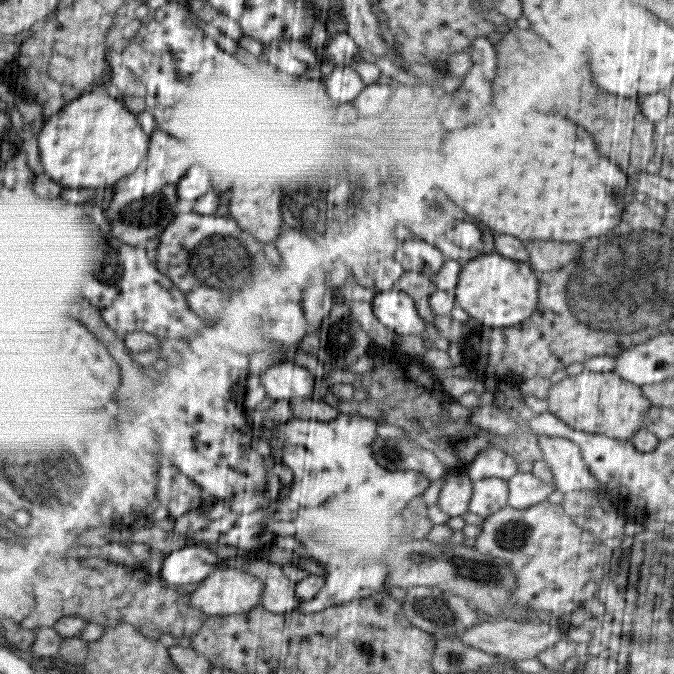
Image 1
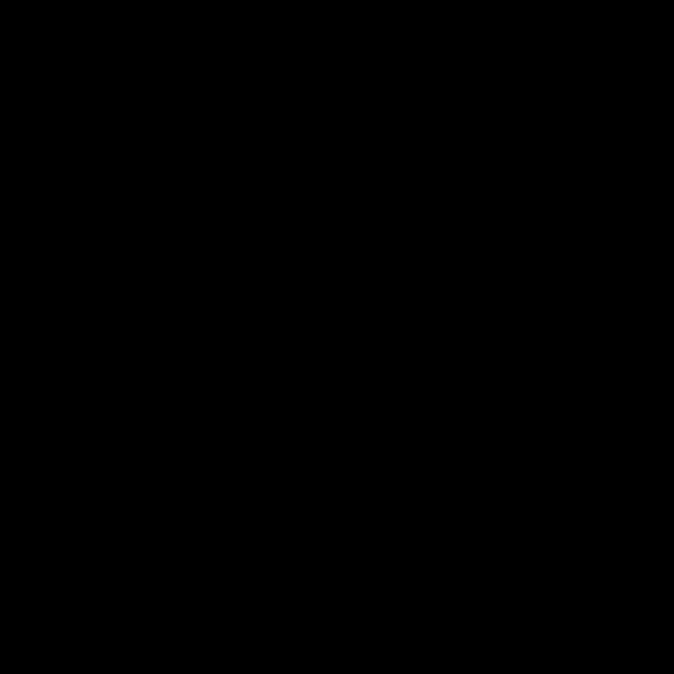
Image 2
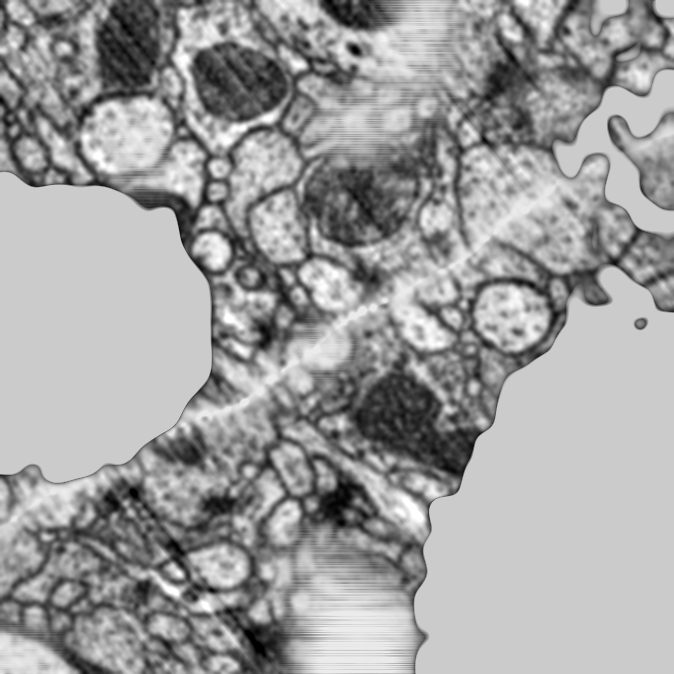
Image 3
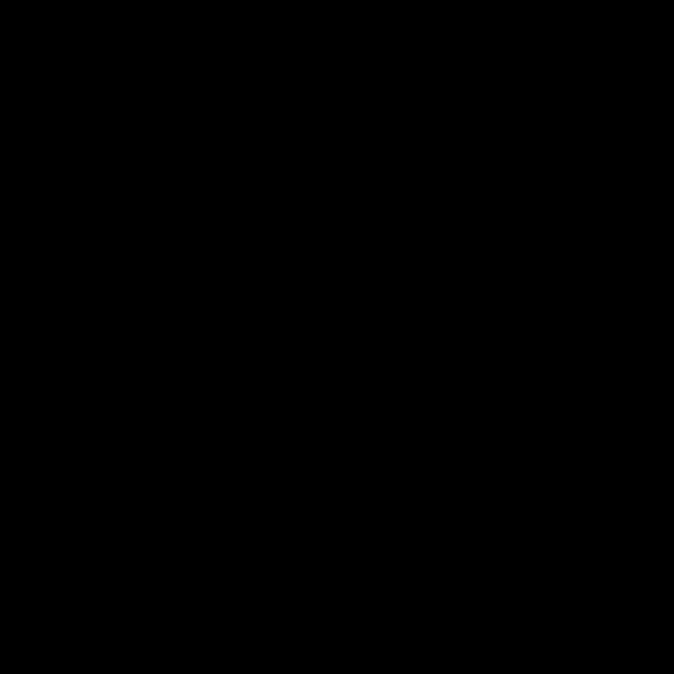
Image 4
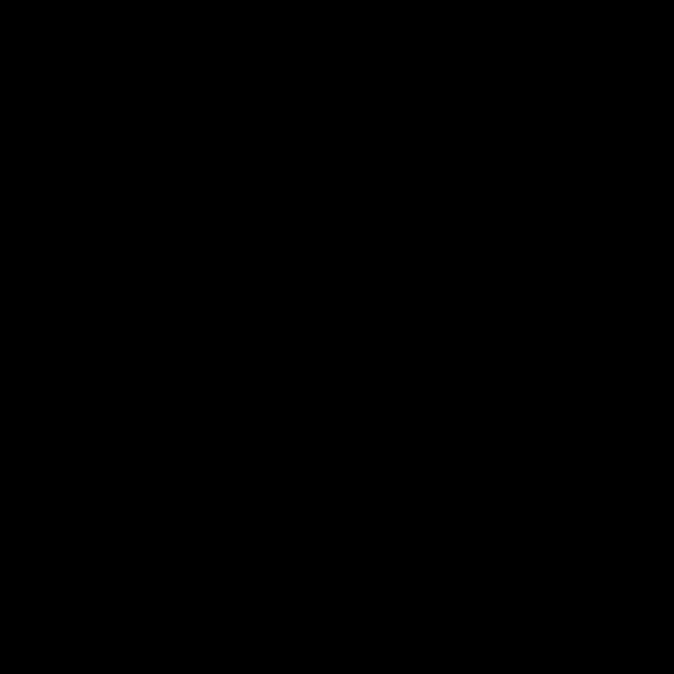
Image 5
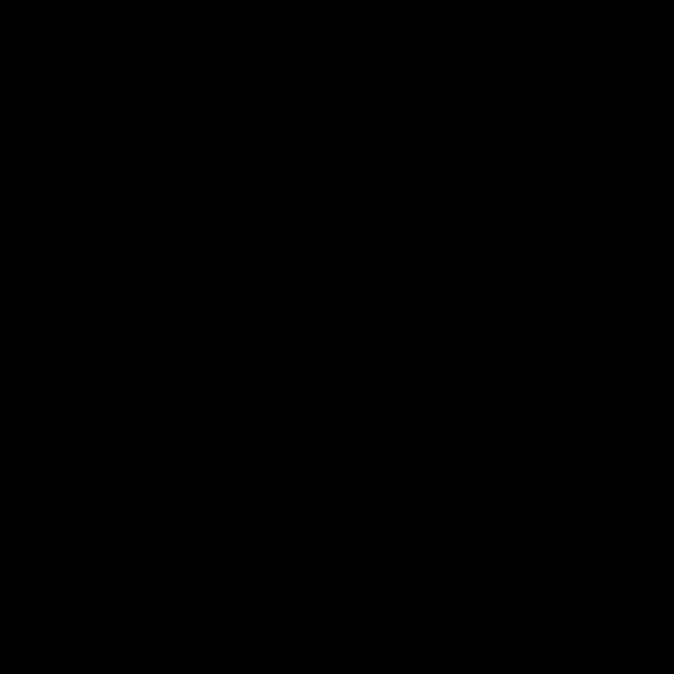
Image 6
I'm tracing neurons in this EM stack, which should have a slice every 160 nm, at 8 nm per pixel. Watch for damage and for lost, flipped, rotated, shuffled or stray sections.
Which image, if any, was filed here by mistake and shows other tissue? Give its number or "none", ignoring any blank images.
none

